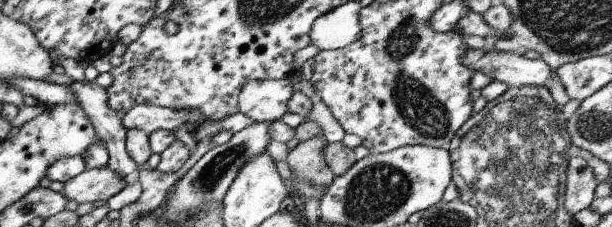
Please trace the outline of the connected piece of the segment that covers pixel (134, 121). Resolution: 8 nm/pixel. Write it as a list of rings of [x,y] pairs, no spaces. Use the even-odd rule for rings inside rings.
[[[143,104],[129,108],[120,120],[126,130],[140,129],[149,135],[152,131],[160,129],[174,132],[178,128],[186,128],[191,131],[206,119],[195,108]]]

